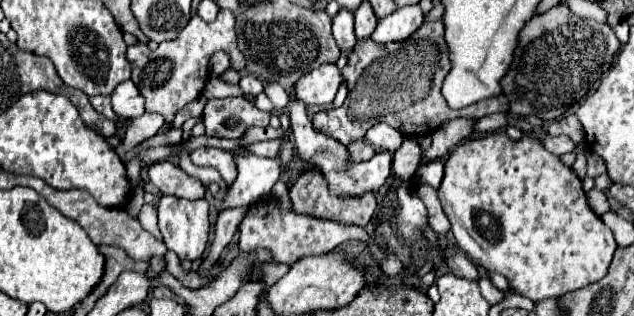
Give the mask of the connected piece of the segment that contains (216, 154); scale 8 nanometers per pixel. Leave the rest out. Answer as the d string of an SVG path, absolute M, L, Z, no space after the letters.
M198 148L190 154L190 158L198 166L216 168L228 186L236 180L236 164L230 152L224 152L218 148Z

